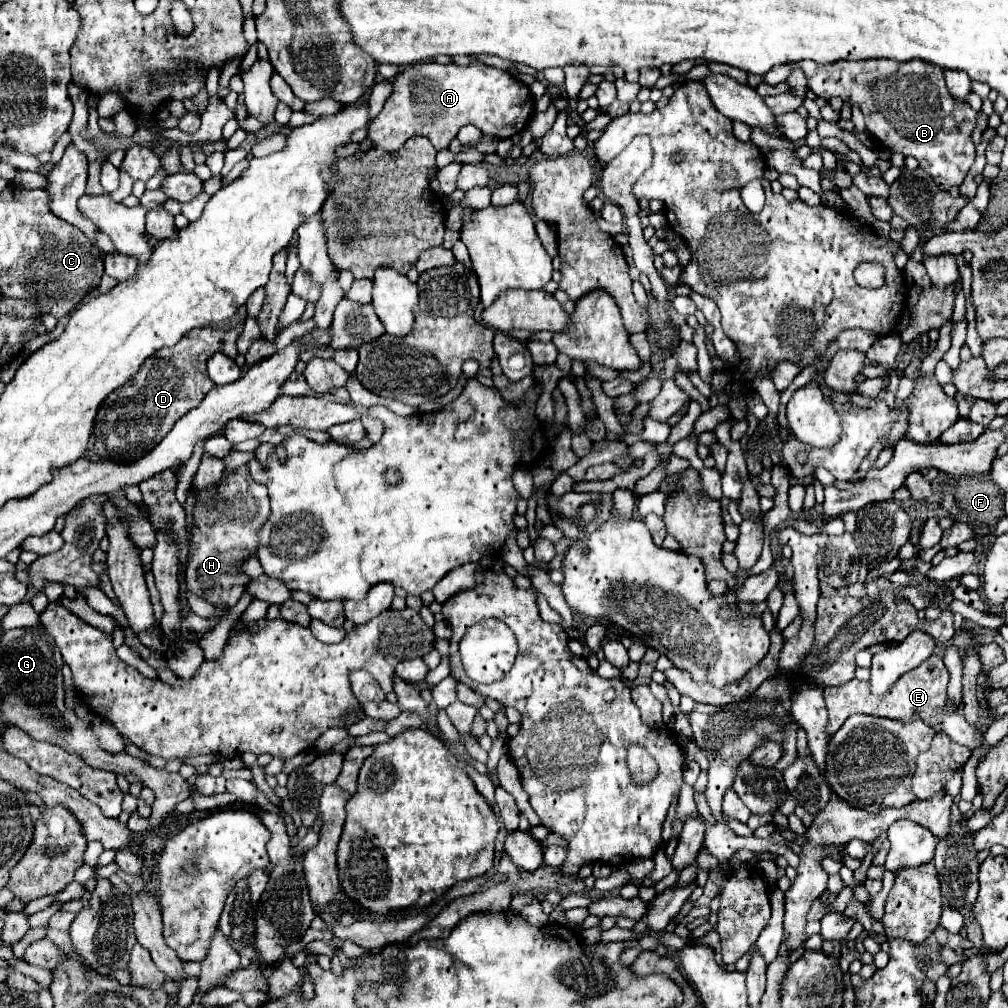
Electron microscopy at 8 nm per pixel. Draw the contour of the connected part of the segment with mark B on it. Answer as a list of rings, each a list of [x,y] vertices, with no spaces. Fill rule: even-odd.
[[[800,60],[796,64],[776,64],[776,68],[768,70],[762,74],[762,80],[770,86],[776,86],[780,82],[786,82],[792,70],[800,68],[806,74],[808,88],[824,100],[830,98],[840,98],[842,102],[848,102],[850,106],[858,104],[864,120],[866,120],[866,130],[870,136],[890,150],[892,154],[900,152],[904,156],[914,156],[924,172],[928,172],[934,182],[948,190],[950,186],[962,184],[968,168],[974,164],[974,142],[972,142],[972,132],[976,126],[978,112],[970,108],[966,102],[956,102],[946,84],[944,84],[944,70],[936,68],[934,64],[924,64],[924,60],[910,60],[910,62],[896,62],[896,60],[836,60],[836,64],[816,64],[812,60]]]

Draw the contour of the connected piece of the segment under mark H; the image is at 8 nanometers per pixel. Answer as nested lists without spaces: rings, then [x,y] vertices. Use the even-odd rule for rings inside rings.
[[[246,466],[236,468],[234,472],[226,472],[220,486],[218,486],[218,496],[214,502],[214,508],[208,512],[202,512],[196,504],[194,510],[194,550],[188,556],[188,566],[186,566],[186,584],[192,594],[204,598],[206,602],[218,606],[218,604],[236,604],[238,598],[244,592],[244,584],[250,580],[246,574],[242,574],[236,566],[248,556],[256,552],[258,546],[258,530],[260,526],[268,520],[270,516],[270,504],[268,504],[268,492],[266,486],[256,484],[250,478],[250,472]]]

